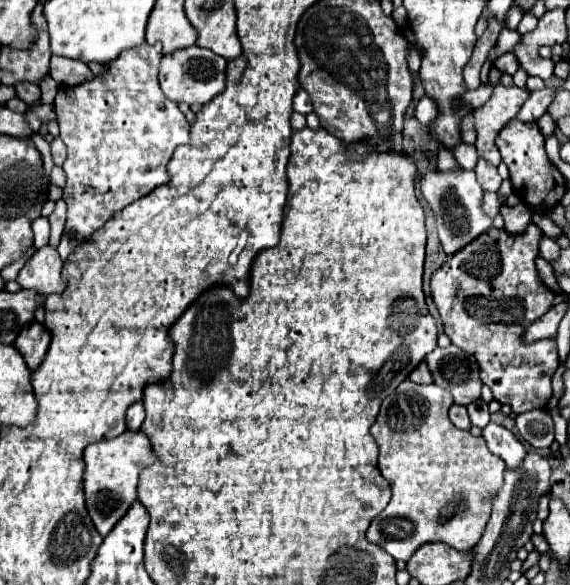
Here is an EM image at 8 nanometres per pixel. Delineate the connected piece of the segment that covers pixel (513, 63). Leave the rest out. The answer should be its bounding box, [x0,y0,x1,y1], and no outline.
[494,54,518,74]

